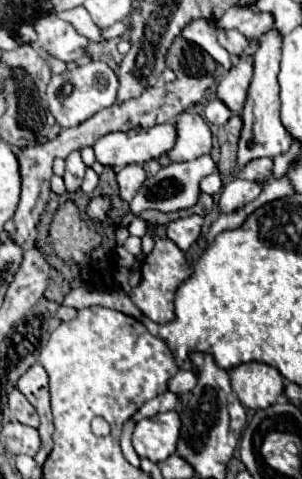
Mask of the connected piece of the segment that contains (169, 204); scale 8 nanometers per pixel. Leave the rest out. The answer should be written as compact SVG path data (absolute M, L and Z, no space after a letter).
M202 155L202 157L198 157L194 161L188 161L188 163L164 165L156 175L146 177L146 181L142 183L142 189L138 189L138 193L130 201L130 211L138 217L146 209L156 209L156 211L162 211L162 213L188 209L198 201L198 195L200 195L198 183L200 183L200 179L214 173L214 171L216 171L216 163L212 161L210 155Z

